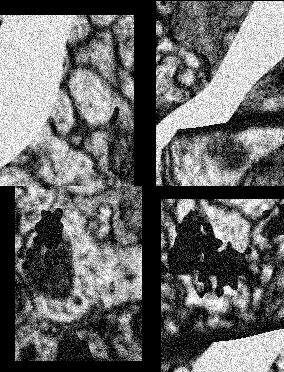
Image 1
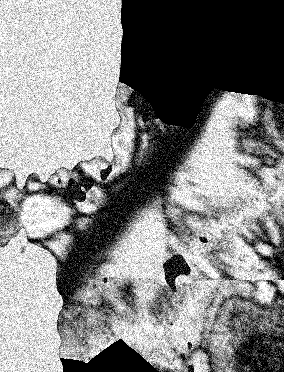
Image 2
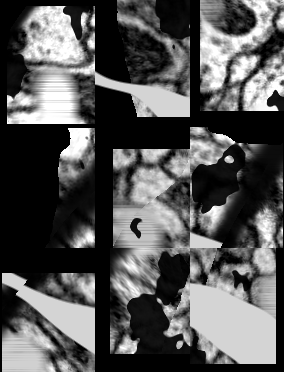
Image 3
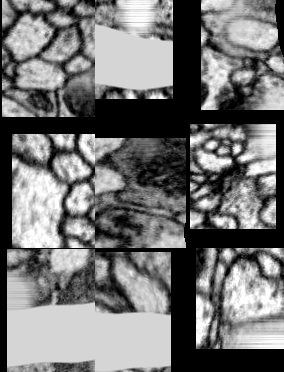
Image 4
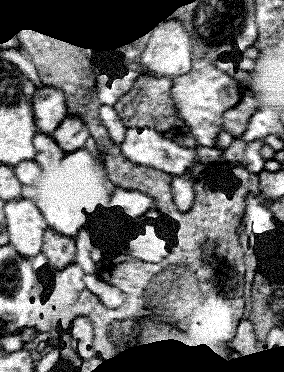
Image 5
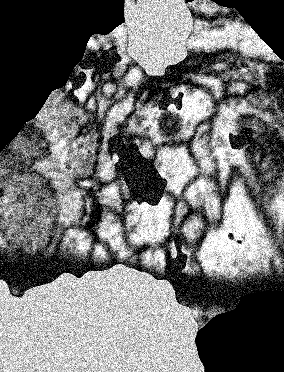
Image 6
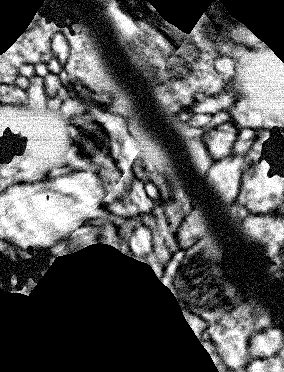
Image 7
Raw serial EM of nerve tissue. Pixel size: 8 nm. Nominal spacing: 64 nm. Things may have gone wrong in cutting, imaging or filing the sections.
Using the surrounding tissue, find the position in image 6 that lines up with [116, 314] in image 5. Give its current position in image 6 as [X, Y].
[56, 163]

